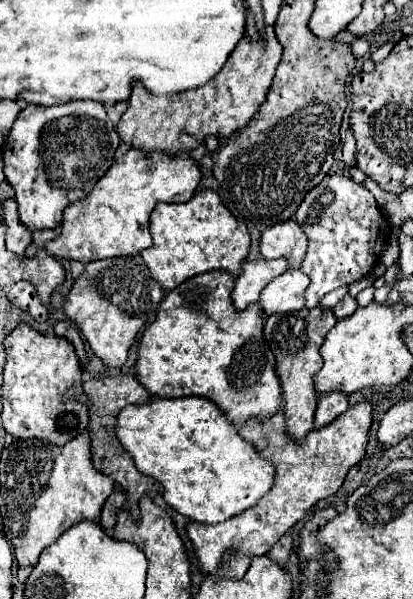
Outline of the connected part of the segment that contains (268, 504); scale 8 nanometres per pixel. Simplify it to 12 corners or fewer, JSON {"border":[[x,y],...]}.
{"border":[[362,400],[302,442],[284,410],[240,436],[276,466],[272,490],[220,524],[188,522],[204,574],[242,578],[366,452]]}

